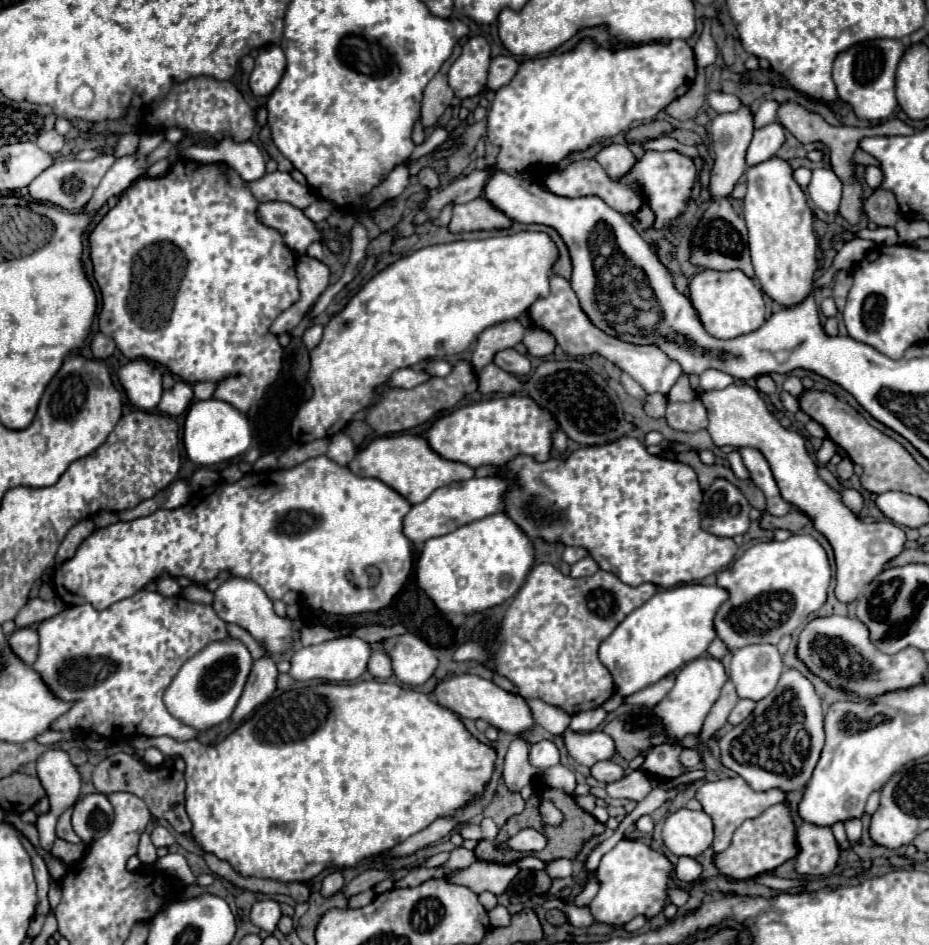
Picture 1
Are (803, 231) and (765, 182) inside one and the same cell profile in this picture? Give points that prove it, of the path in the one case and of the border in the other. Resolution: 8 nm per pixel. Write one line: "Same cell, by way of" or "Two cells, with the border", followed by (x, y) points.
Same cell, by way of (798, 235), (778, 203)

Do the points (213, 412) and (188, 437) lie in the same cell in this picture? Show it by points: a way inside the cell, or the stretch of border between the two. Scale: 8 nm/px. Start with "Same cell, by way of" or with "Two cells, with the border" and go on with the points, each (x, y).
Same cell, by way of (200, 442)

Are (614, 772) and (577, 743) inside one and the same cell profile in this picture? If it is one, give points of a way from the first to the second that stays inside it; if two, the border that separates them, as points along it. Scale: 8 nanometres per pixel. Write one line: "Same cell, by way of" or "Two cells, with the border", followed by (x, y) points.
Two cells, with the border (588, 771), (595, 764), (597, 764), (597, 762), (602, 762), (610, 759), (615, 760)

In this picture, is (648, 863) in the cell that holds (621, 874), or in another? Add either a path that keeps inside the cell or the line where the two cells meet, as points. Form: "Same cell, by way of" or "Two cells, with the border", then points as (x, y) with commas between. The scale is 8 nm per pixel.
Same cell, by way of (634, 867)

